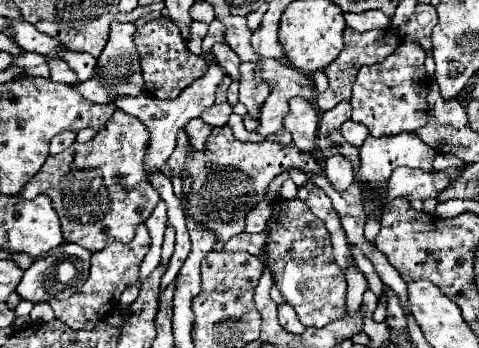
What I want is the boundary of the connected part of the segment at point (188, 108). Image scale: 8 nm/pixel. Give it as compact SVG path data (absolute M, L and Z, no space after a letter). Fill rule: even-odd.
M210 63L208 65L208 73L202 77L202 79L196 79L190 87L186 87L186 91L182 91L182 95L178 99L168 99L168 101L158 101L158 99L150 99L150 95L142 93L138 97L132 97L132 95L120 95L120 97L114 97L112 103L126 111L128 115L134 115L138 117L150 131L150 145L148 145L148 151L146 151L146 157L144 157L144 165L146 167L152 167L152 169L160 169L162 163L166 163L166 159L172 155L174 147L176 147L176 135L178 131L182 129L182 125L186 125L190 119L194 117L200 117L200 113L208 107L214 105L214 99L216 99L216 87L220 83L220 79L224 77L222 73L222 67L218 67L218 63Z

